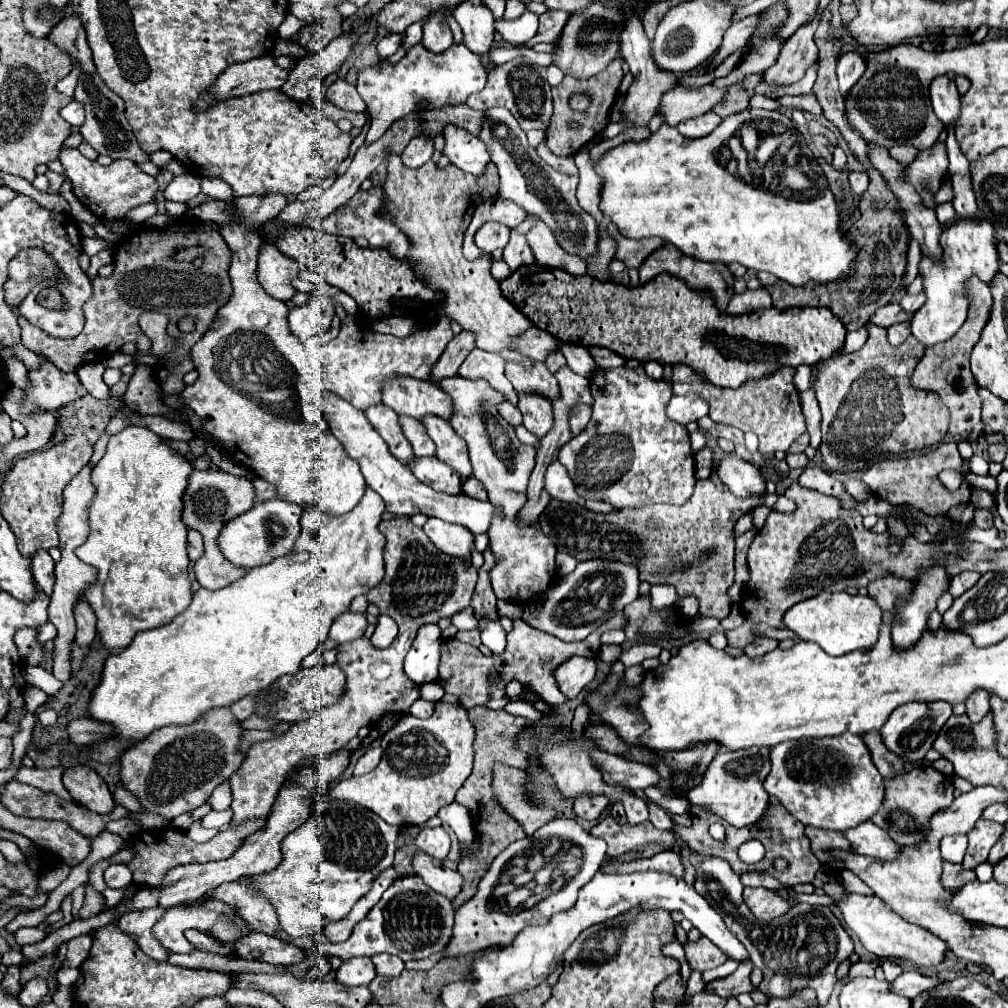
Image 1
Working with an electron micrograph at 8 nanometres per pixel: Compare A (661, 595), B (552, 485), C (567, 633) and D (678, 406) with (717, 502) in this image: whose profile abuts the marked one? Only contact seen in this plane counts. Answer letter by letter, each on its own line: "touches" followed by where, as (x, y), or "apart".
A: touches (669, 585)
B: touches (566, 501)
C: touches (615, 561)
D: apart

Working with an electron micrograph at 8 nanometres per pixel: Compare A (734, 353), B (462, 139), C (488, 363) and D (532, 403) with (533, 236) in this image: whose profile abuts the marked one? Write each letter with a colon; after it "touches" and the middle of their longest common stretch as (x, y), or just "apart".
A: touches (560, 268)
B: apart
C: apart
D: apart

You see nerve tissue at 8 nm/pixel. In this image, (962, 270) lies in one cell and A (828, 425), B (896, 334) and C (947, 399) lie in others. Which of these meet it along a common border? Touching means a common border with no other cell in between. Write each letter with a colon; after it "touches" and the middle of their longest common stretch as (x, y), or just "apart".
A: touches (918, 340)
B: touches (910, 328)
C: touches (967, 312)

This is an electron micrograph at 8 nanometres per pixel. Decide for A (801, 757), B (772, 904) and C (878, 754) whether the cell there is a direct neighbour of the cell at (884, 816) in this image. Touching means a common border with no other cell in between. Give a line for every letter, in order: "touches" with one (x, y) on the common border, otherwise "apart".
A: touches (880, 803)
B: apart
C: touches (896, 777)

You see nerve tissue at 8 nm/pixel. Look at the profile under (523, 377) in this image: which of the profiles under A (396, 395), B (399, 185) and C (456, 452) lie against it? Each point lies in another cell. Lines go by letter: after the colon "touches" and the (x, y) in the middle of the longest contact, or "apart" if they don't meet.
A: apart
B: touches (521, 364)
C: apart

